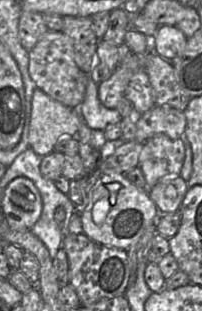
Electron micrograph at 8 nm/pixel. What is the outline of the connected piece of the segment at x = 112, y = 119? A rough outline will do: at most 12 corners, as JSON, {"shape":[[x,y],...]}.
{"shape":[[90,78],[79,112],[87,126],[104,130],[121,122],[116,108],[100,102]]}

